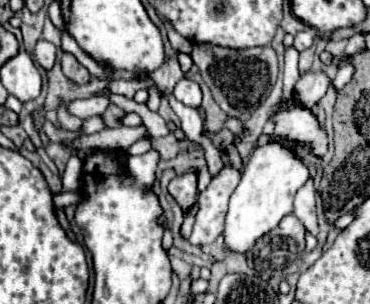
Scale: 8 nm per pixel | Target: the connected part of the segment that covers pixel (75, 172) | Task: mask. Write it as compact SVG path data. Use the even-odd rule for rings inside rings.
M73 153L67 161L67 167L63 171L63 189L61 191L77 191L81 187L81 167L83 167L83 161L77 153Z

